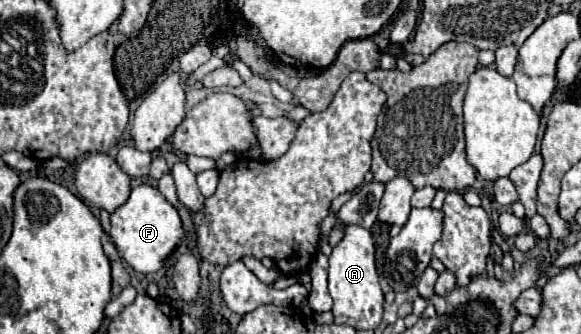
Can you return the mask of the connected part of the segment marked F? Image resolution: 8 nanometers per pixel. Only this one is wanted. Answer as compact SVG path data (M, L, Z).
M140 184L132 188L130 198L116 212L110 214L112 222L112 242L118 248L118 254L136 270L136 272L158 272L164 266L164 260L176 250L184 238L182 220L178 210L158 192L158 188Z

